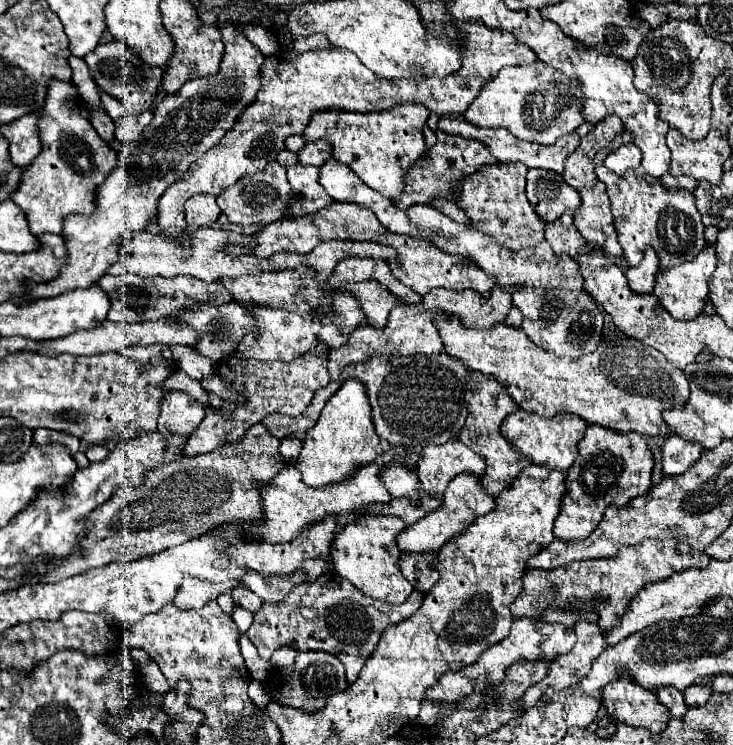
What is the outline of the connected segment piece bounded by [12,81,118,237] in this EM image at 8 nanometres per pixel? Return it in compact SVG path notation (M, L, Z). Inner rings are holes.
M58 81L50 83L46 103L44 103L44 109L40 111L40 119L38 119L42 151L34 159L34 163L30 163L24 169L22 183L18 185L18 191L12 195L12 201L18 203L22 207L22 211L26 213L30 231L36 237L42 235L42 233L62 235L62 225L64 225L64 219L68 215L90 215L96 209L96 189L98 189L98 185L118 165L118 153L98 137L98 133L94 131L88 117L82 115L78 99L80 97L78 97L76 87L72 83L58 83Z

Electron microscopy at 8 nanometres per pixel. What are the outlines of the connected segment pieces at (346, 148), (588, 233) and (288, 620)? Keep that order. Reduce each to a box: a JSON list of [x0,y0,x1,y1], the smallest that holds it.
[[302,103,430,199],[564,115,624,257],[246,571,422,683]]

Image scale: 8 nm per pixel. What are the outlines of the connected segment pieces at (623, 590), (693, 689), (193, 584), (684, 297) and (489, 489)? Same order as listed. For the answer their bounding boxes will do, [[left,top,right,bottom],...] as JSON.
[[512,541,702,631],[684,685,712,707],[174,577,236,609],[654,247,716,319],[460,373,530,495]]

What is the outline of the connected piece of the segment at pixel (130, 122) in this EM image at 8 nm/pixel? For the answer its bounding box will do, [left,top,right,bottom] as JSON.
[114,111,152,143]

